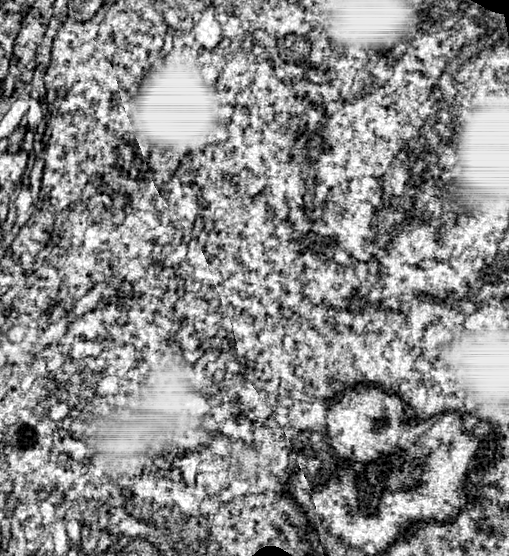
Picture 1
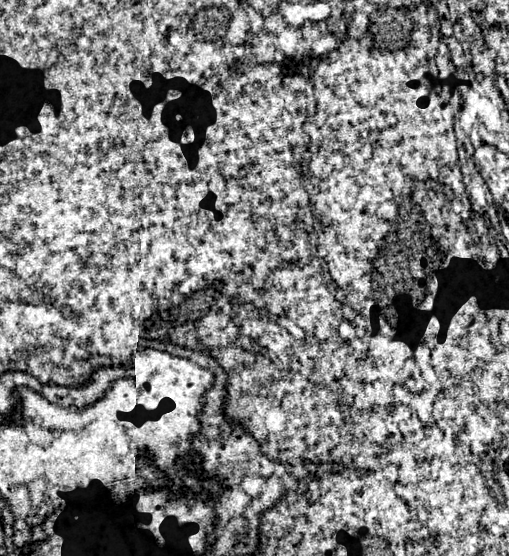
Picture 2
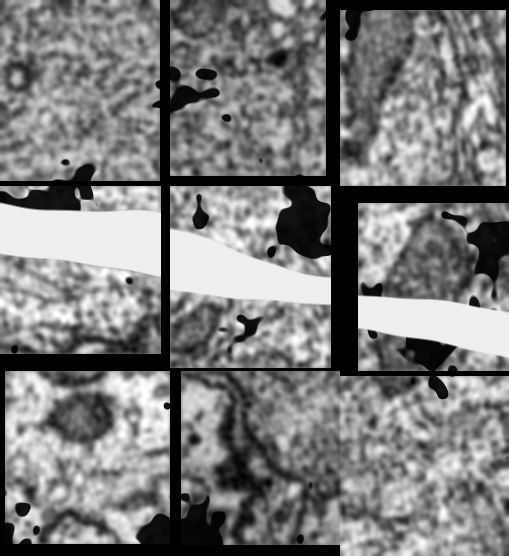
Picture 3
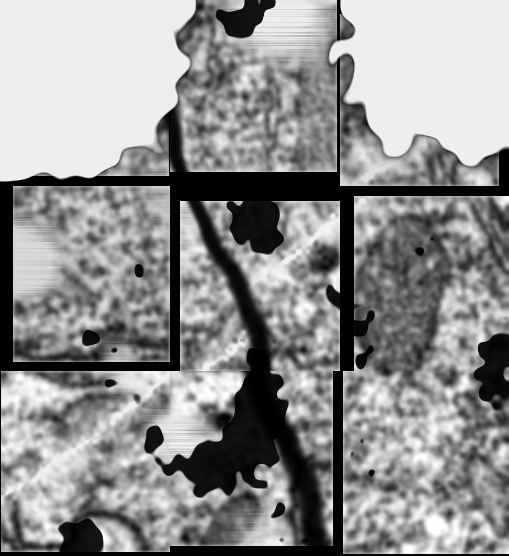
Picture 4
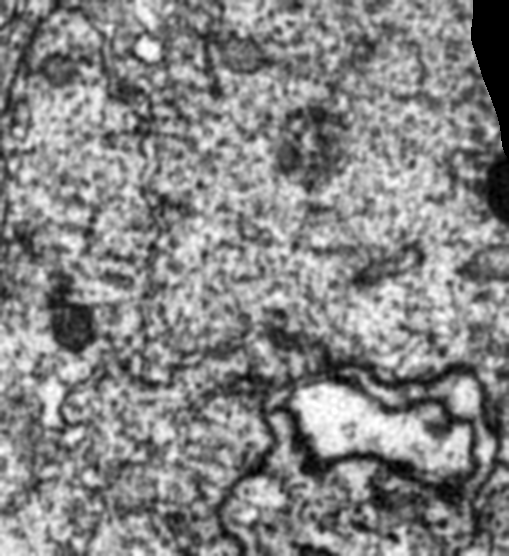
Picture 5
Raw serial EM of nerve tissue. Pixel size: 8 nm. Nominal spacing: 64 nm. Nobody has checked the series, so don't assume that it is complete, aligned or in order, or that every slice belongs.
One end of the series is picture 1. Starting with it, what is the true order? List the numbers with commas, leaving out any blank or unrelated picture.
1, 5, 2, 3, 4

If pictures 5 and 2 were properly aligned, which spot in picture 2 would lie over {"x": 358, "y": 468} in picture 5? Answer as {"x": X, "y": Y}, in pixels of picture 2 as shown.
{"x": 122, "y": 475}

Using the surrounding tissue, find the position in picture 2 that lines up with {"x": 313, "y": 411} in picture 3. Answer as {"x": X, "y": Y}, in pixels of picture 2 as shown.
{"x": 306, "y": 389}

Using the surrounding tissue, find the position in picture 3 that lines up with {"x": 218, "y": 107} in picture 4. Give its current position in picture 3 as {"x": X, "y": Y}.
{"x": 247, "y": 94}

